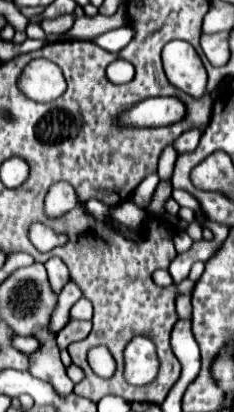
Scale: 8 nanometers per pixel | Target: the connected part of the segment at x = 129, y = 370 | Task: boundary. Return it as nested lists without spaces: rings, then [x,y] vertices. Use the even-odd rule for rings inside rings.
[[[135,336],[125,348],[125,380],[133,386],[147,386],[159,370],[155,344],[147,336]]]

